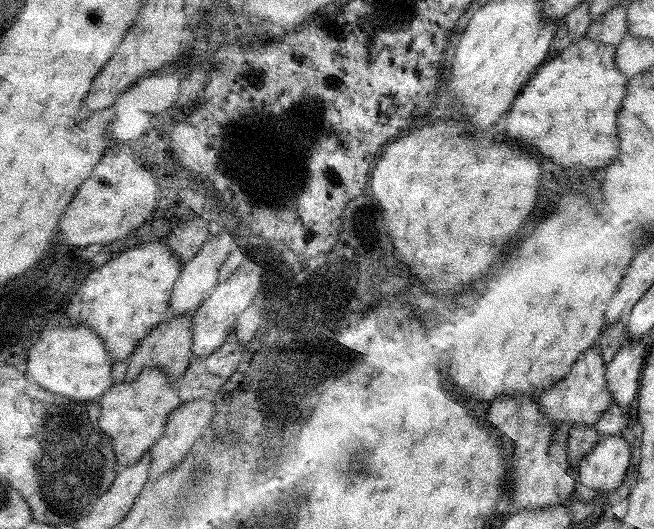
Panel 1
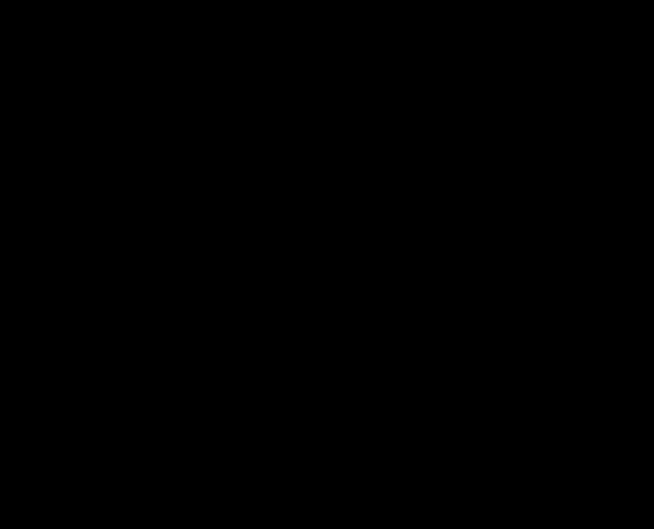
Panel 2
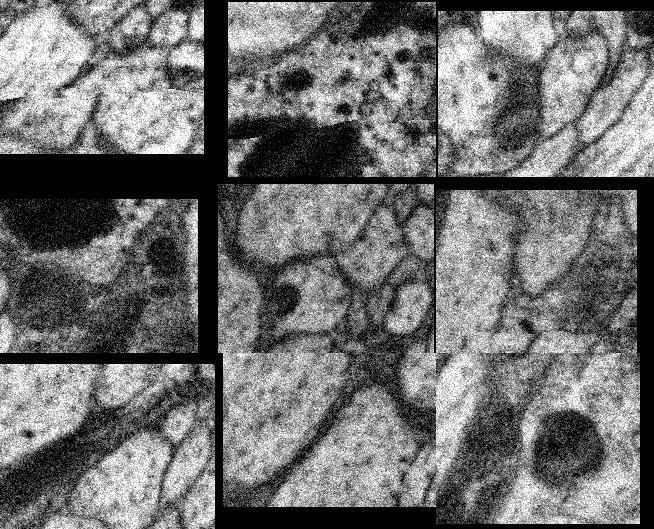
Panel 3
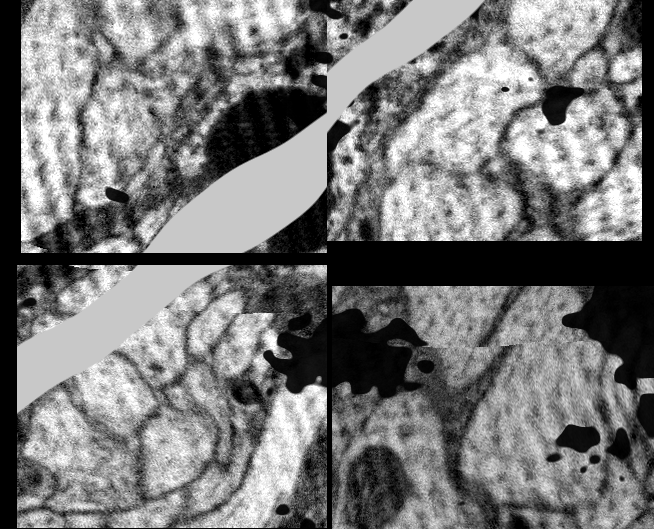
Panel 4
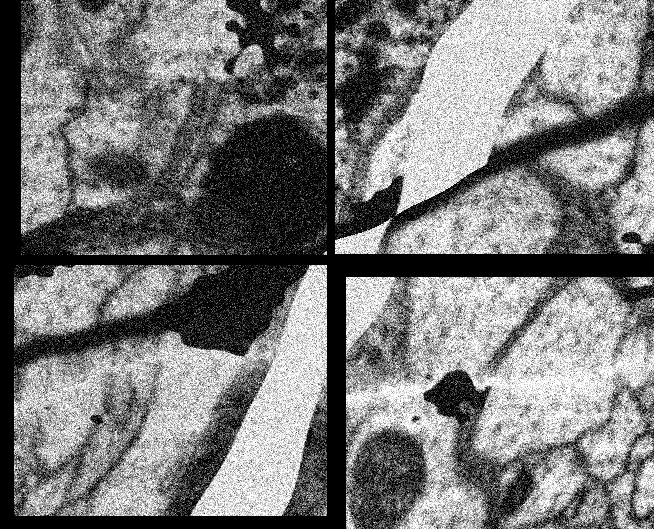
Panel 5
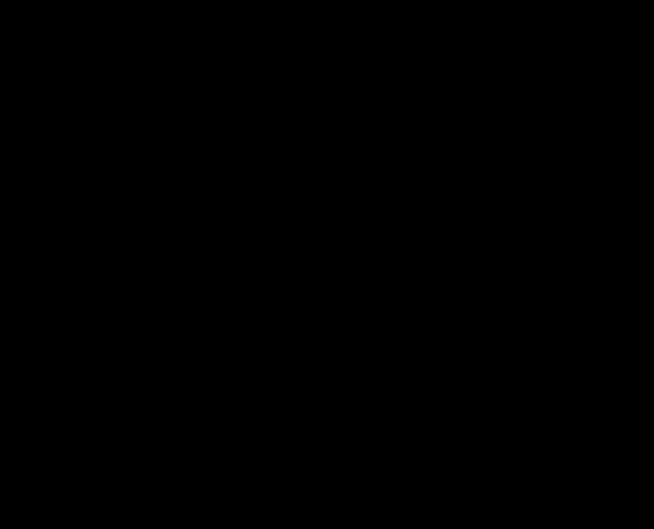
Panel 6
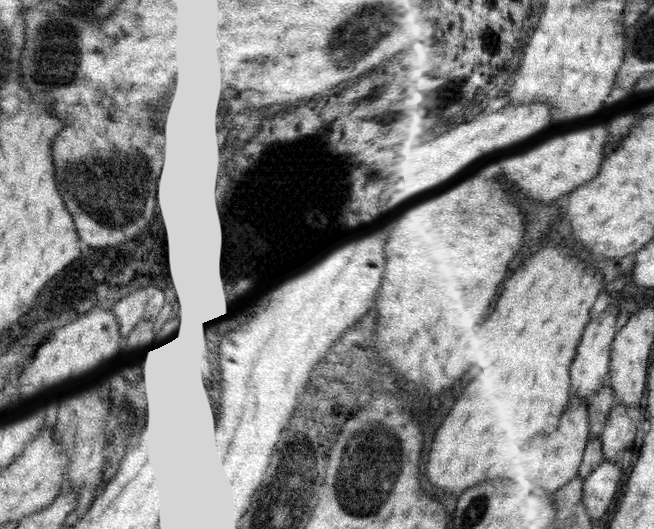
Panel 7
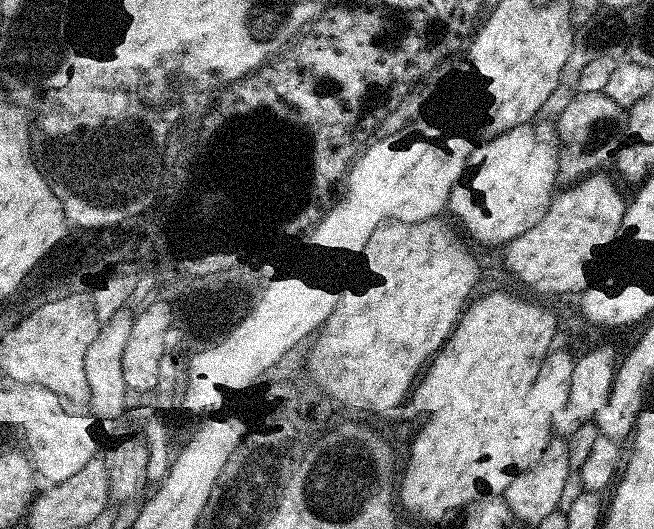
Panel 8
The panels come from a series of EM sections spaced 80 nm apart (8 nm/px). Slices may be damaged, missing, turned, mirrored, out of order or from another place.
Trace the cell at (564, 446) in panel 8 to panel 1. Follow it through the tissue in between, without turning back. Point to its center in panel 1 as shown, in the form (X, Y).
(585, 394)

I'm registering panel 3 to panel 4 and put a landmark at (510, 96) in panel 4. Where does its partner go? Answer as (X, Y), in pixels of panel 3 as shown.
(49, 77)

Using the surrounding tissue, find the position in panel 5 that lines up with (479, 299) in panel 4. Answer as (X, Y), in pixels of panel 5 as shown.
(513, 286)

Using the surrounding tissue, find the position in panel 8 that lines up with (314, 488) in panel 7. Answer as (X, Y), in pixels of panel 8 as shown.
(279, 488)

